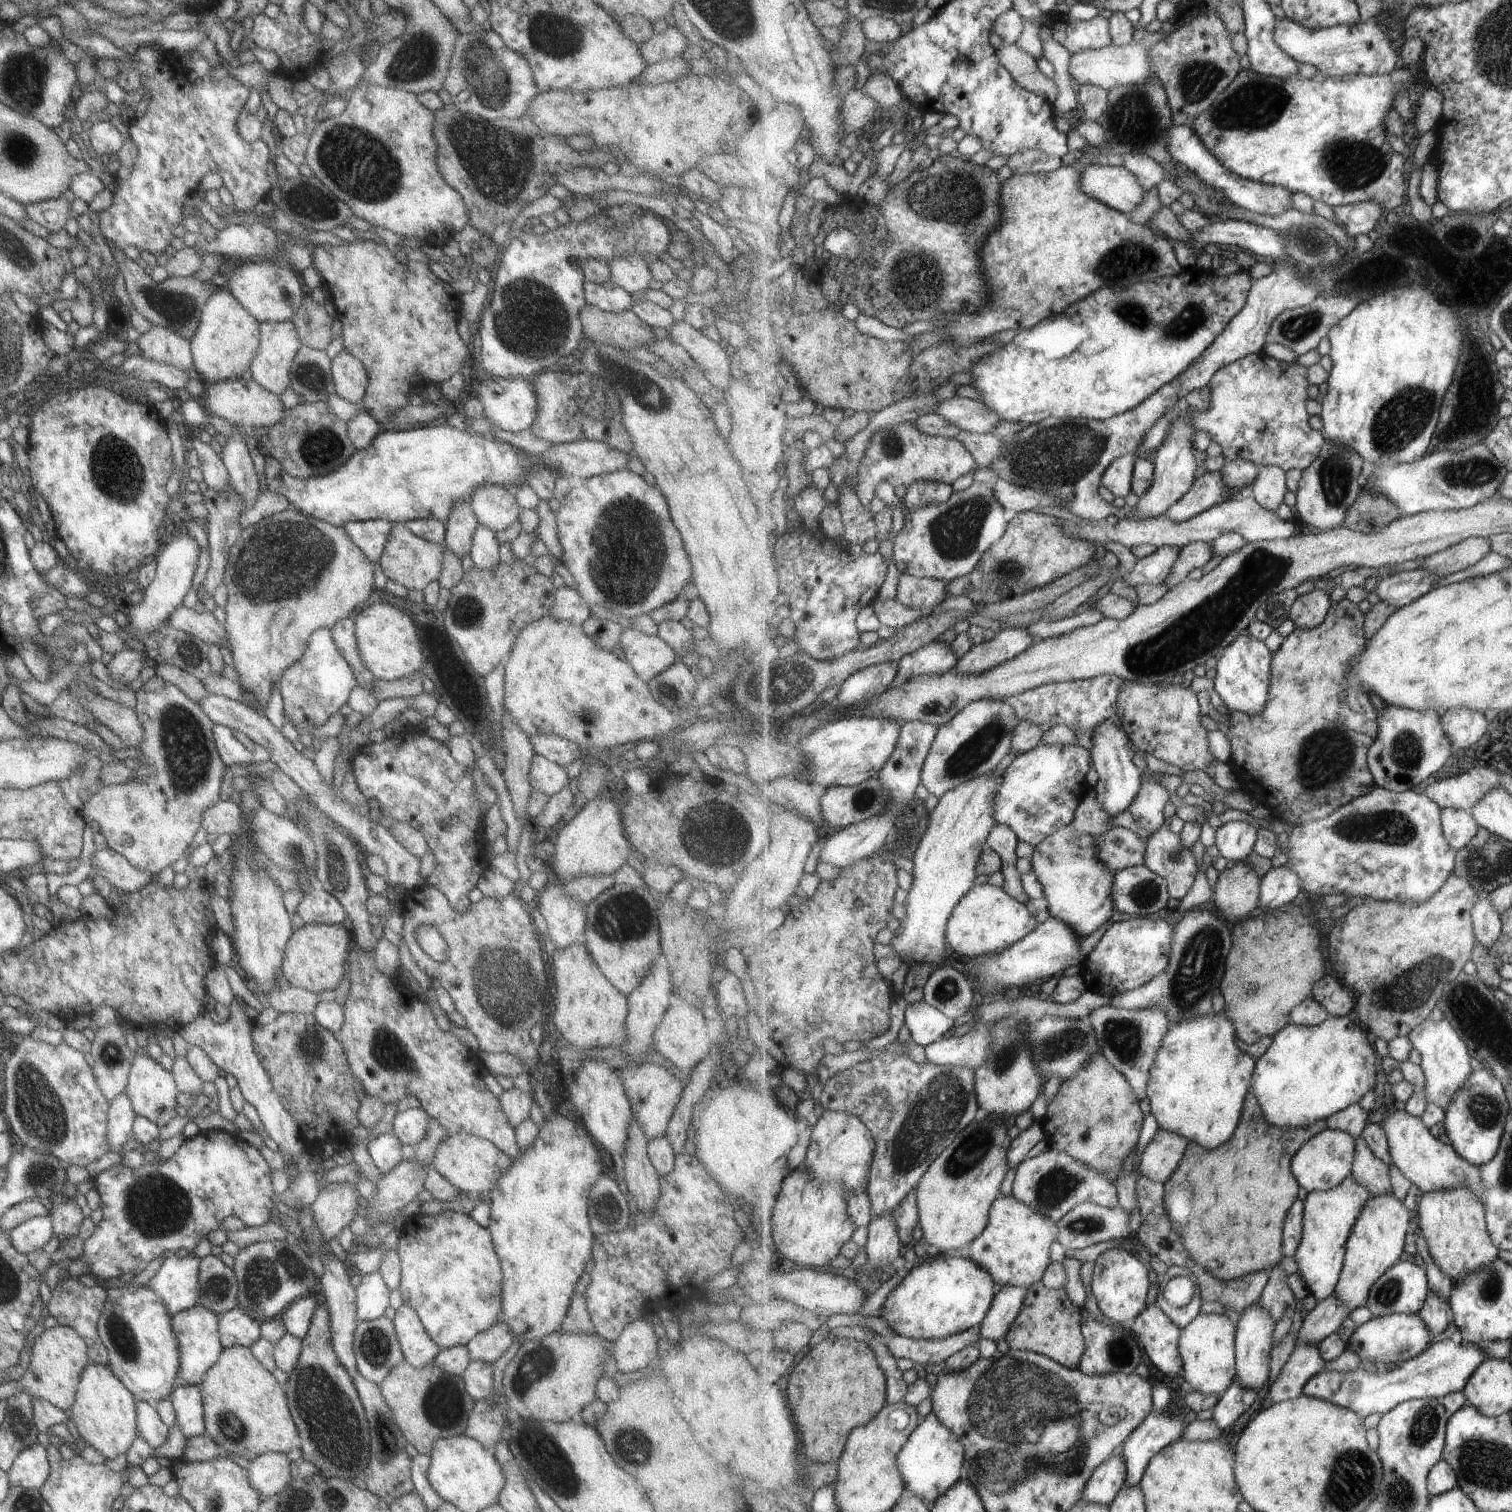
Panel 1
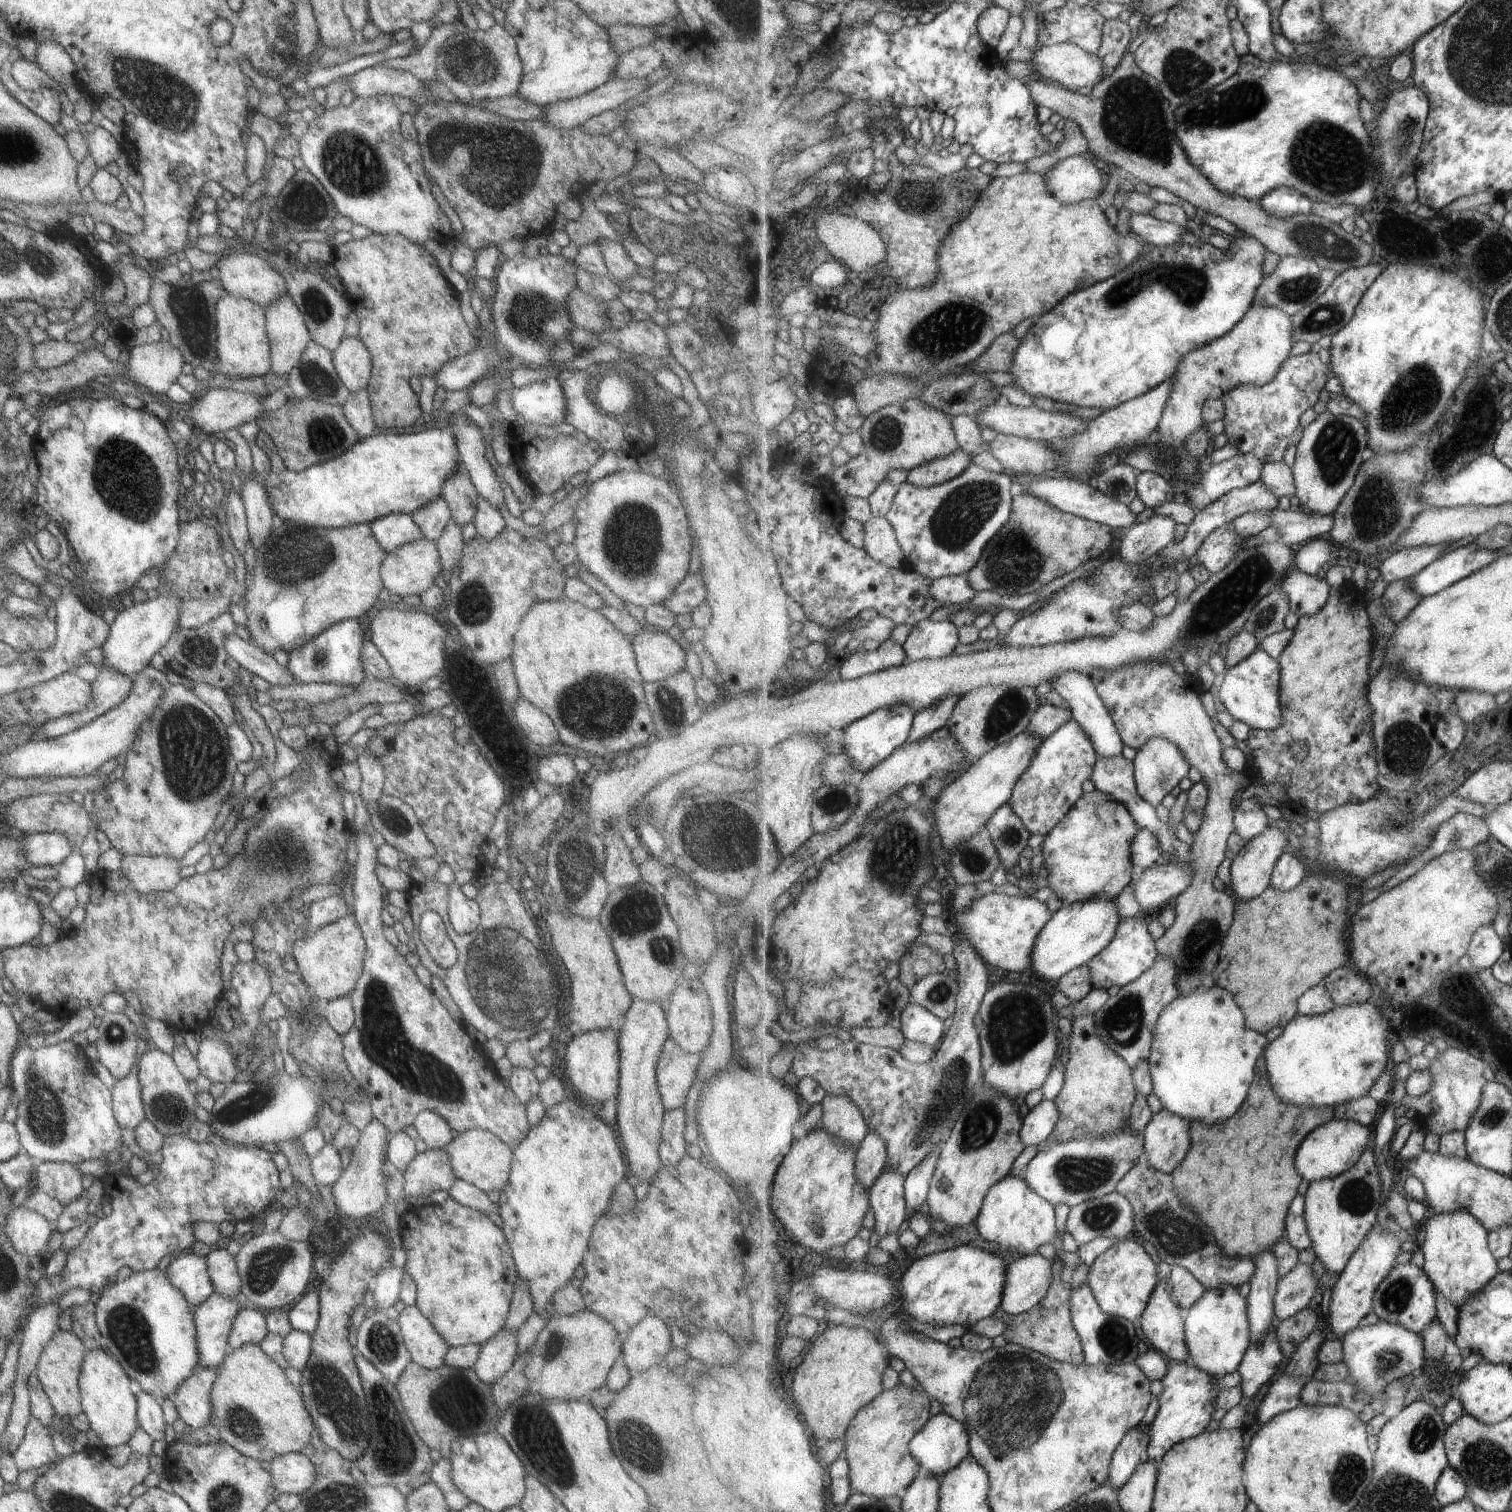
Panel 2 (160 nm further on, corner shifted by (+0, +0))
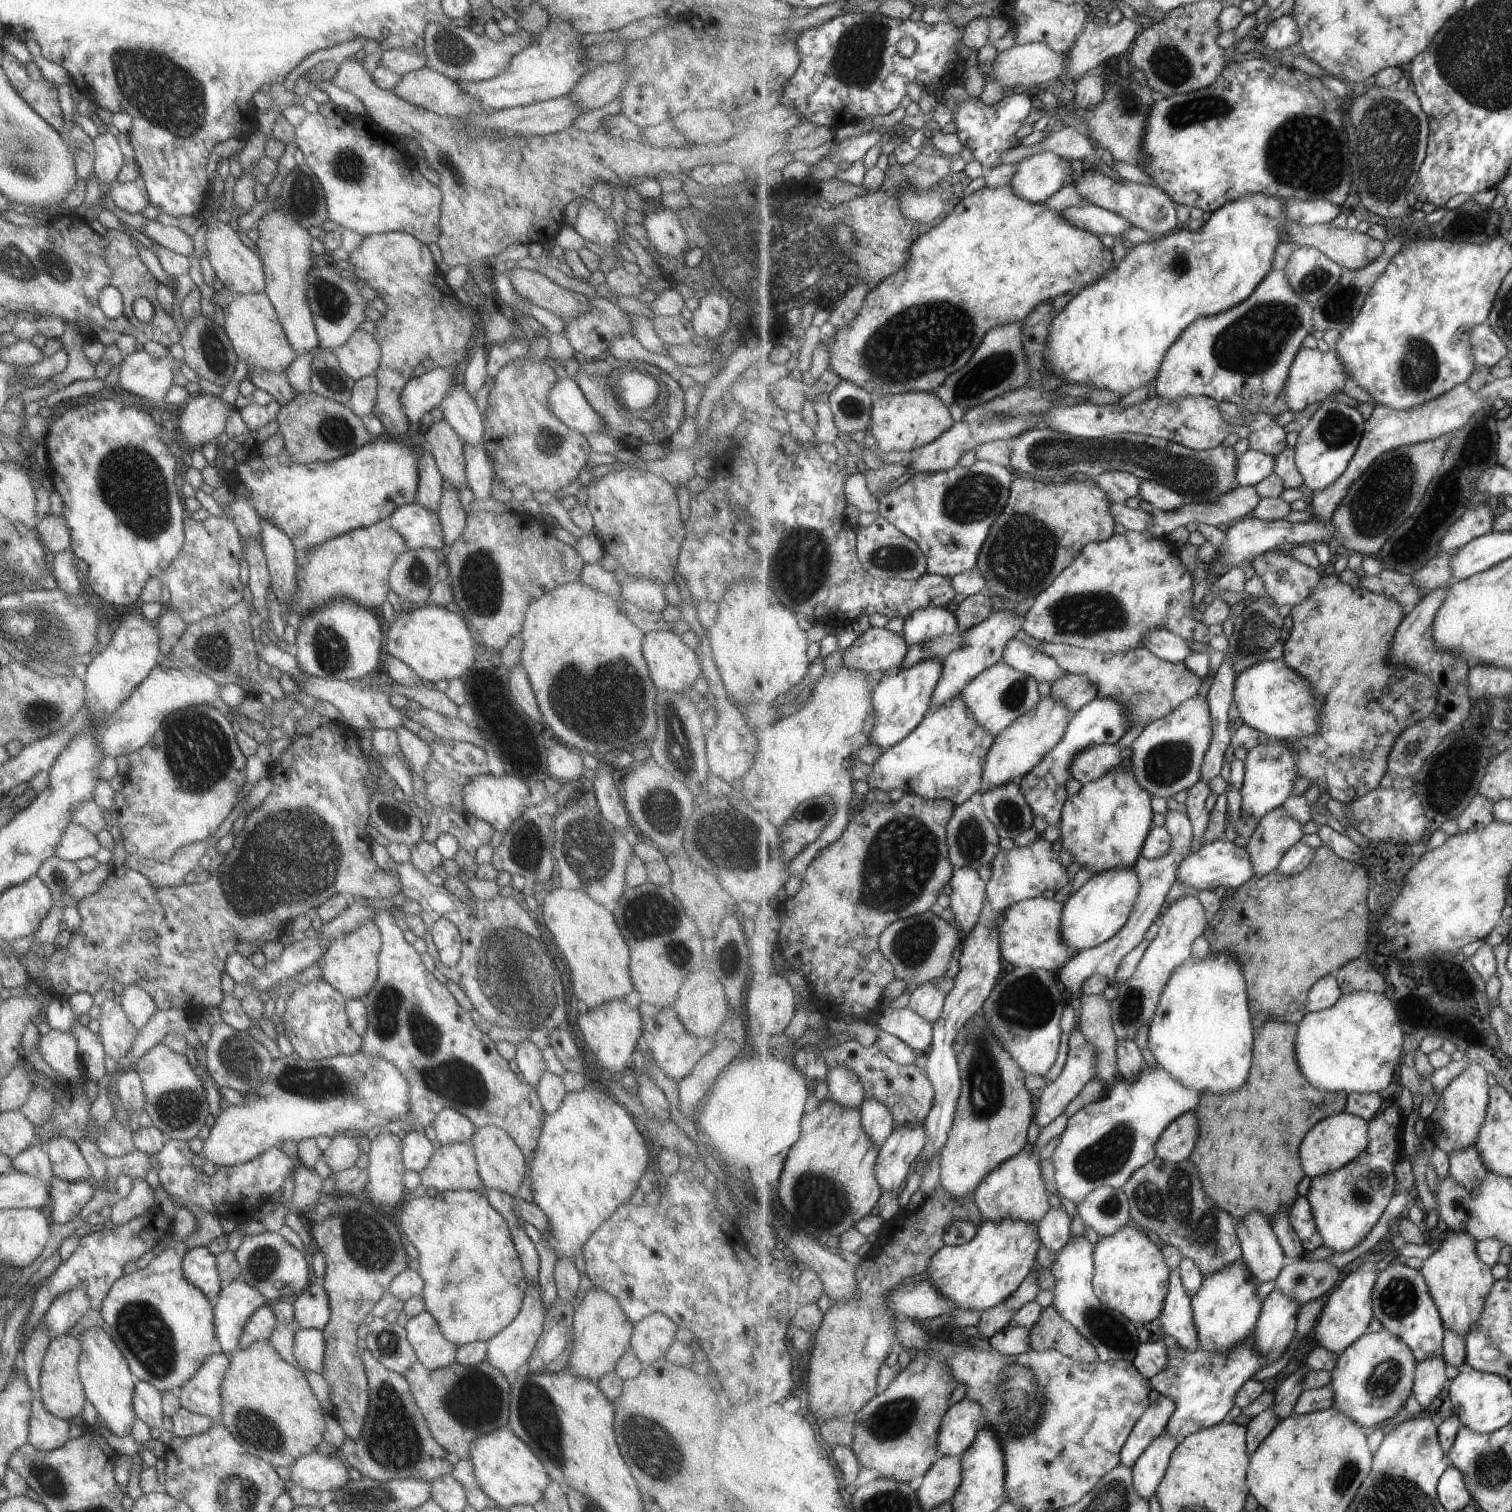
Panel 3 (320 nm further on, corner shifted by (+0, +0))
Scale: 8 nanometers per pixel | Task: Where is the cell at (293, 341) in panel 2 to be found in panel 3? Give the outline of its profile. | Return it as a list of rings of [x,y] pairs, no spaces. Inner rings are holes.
[[[279,198],[273,200],[271,208],[257,220],[252,236],[259,252],[258,259],[263,266],[265,278],[263,294],[269,300],[269,304],[277,316],[277,324],[281,324],[281,330],[285,334],[289,348],[295,354],[305,354],[317,346],[311,310],[309,310],[309,304],[305,298],[307,272],[320,262],[311,252],[312,238],[308,234],[308,230],[297,226],[297,222],[293,222],[291,216],[285,216],[279,210]]]

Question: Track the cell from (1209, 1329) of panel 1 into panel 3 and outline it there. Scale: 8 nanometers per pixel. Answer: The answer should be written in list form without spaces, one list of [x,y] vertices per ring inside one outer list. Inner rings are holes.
[[[1237,1262],[1221,1272],[1206,1277],[1201,1290],[1192,1297],[1193,1320],[1200,1337],[1200,1348],[1205,1352],[1233,1352],[1255,1335],[1264,1301],[1259,1296],[1259,1284],[1252,1270]]]

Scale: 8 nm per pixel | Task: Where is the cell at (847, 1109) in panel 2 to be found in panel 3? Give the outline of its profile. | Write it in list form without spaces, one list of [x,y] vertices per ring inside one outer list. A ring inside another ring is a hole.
[[[845,1066],[831,1068],[827,1086],[828,1097],[835,1104],[841,1104],[841,1106],[851,1108],[851,1110],[861,1108],[866,1098],[863,1082],[855,1076],[855,1072],[851,1072]]]

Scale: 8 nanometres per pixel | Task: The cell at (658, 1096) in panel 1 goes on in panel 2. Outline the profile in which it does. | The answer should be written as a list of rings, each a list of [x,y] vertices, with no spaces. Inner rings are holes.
[[[669,1037],[663,1041],[656,1062],[655,1082],[664,1112],[683,1105],[699,1061],[700,1052],[683,1052]]]

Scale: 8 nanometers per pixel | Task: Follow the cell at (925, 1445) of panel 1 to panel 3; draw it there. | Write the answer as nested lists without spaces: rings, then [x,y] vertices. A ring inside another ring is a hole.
[[[964,1398],[950,1406],[941,1422],[937,1450],[943,1457],[962,1457],[972,1448],[979,1432],[985,1428],[983,1406]]]

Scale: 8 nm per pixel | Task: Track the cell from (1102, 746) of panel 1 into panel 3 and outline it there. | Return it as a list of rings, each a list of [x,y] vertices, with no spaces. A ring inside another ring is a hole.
[[[1013,638],[1005,648],[1004,662],[1012,668],[1034,677],[1039,682],[1055,684],[1069,678],[1069,672],[1059,666],[1053,657],[1045,652],[1027,646],[1025,642]]]

